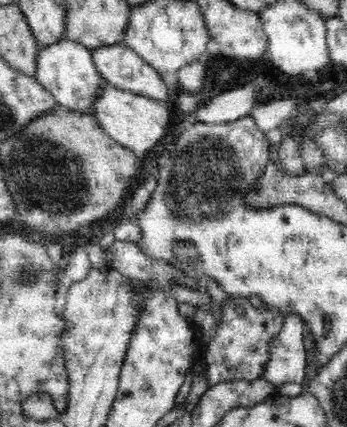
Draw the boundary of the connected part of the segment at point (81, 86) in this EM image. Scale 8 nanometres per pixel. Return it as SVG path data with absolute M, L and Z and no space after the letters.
M65 36L57 43L51 43L45 47L39 46L39 53L35 59L35 77L47 92L55 96L59 105L68 107L71 111L87 114L91 114L93 111L97 93L105 85L110 84L103 76L99 75L99 69L93 62L91 50Z

